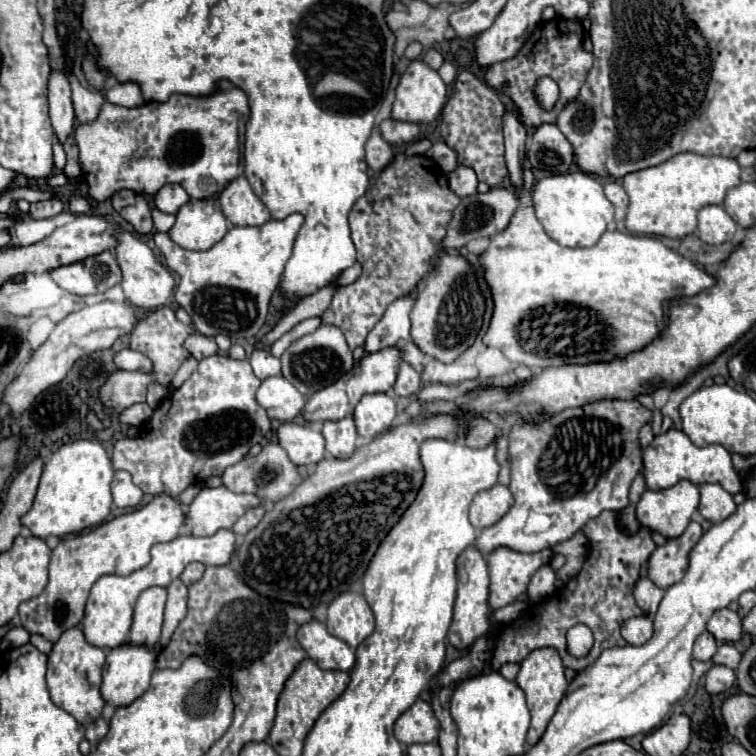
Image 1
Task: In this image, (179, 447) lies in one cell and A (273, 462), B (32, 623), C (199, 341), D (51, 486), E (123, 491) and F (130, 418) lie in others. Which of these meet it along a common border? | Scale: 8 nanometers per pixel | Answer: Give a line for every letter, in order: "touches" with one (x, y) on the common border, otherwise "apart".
A: touches (233, 464)
B: touches (164, 493)
C: touches (208, 355)
D: touches (111, 462)
E: touches (132, 480)
F: touches (148, 419)

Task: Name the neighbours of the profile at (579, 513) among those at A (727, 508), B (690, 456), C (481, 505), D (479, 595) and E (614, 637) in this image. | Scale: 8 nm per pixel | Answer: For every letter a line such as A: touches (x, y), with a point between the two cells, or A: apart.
A: apart
B: touches (642, 459)
C: touches (507, 510)
D: touches (479, 550)
E: touches (597, 516)

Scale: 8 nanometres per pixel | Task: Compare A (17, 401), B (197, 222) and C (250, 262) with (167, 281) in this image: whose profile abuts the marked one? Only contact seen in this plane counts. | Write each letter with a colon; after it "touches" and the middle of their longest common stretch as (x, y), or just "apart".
A: touches (131, 304)
B: apart
C: touches (175, 278)

